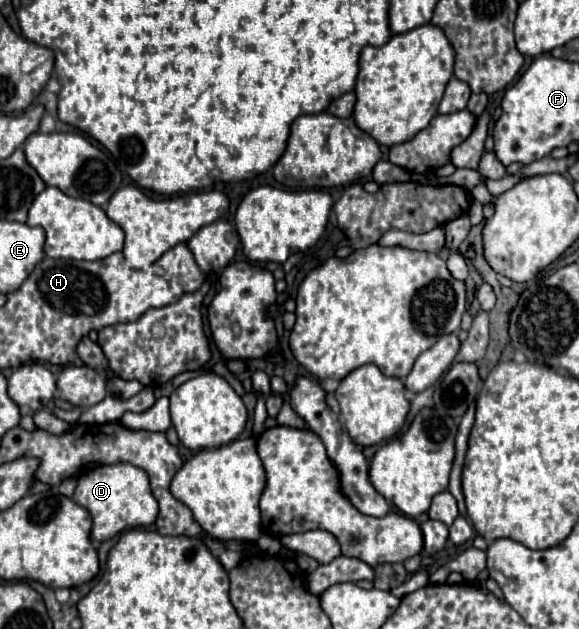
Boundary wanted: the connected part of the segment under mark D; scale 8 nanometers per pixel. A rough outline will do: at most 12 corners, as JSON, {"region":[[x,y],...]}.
{"region":[[110,464],[78,478],[72,500],[110,540],[158,516],[148,476]]}

